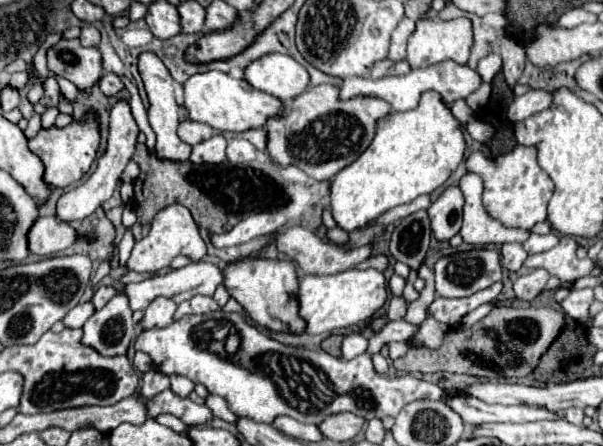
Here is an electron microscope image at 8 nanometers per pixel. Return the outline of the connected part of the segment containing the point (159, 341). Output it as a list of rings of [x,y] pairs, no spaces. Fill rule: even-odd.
[[[220,309],[204,315],[184,315],[182,319],[162,329],[140,331],[136,337],[136,351],[148,353],[156,369],[164,375],[178,373],[192,379],[194,383],[202,383],[210,393],[224,397],[234,415],[250,417],[258,423],[272,423],[278,415],[288,415],[300,423],[320,425],[324,417],[342,411],[362,415],[370,421],[374,417],[382,419],[386,415],[396,417],[404,405],[418,399],[446,401],[446,405],[454,409],[466,425],[556,419],[556,413],[548,413],[546,409],[528,405],[488,405],[468,393],[448,391],[442,385],[426,383],[416,377],[388,379],[378,375],[374,371],[372,355],[380,353],[380,349],[390,341],[406,341],[412,337],[412,333],[416,333],[416,329],[416,325],[410,325],[402,319],[390,321],[382,331],[370,337],[368,349],[362,355],[344,361],[326,351],[294,349],[290,345],[282,345],[262,335],[254,325],[246,323],[242,315],[224,313]]]

